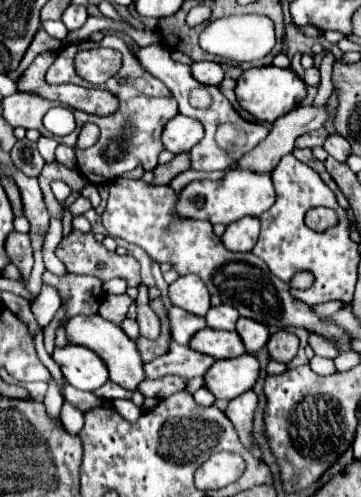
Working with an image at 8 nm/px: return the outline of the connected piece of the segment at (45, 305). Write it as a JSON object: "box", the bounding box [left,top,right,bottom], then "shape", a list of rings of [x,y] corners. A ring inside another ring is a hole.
{"box":[30,287,60,329],"shape":[[[42,287],[40,295],[36,297],[36,301],[30,305],[32,313],[36,317],[36,323],[40,325],[40,329],[44,329],[56,315],[56,311],[60,309],[60,301],[58,301],[58,293],[54,293],[50,287]]]}

